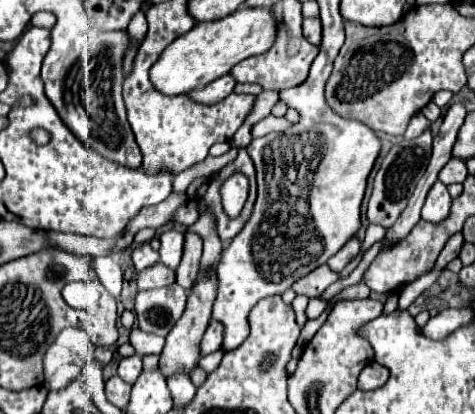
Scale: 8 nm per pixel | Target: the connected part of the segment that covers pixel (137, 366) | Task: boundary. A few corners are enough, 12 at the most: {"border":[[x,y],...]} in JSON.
{"border":[[125,357],[119,377],[133,385],[141,375],[141,357]]}

